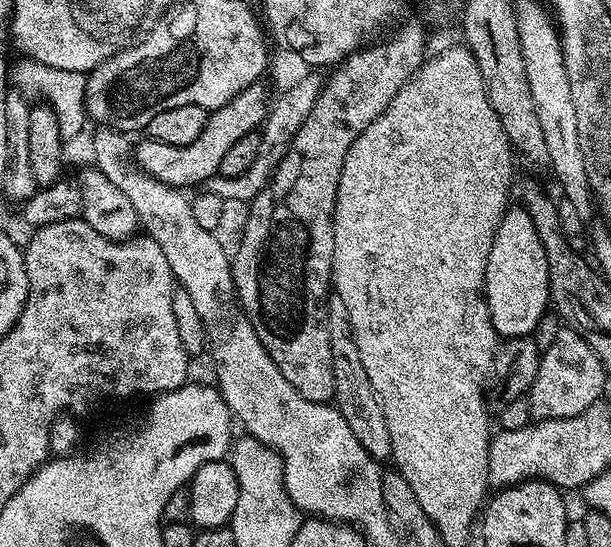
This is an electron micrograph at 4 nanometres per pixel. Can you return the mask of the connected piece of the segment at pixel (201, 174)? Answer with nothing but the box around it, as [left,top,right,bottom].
[134,83,270,190]

